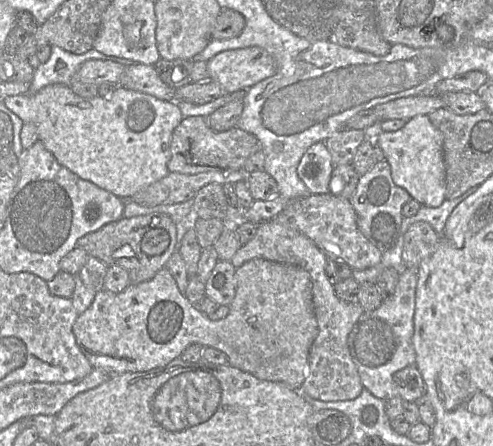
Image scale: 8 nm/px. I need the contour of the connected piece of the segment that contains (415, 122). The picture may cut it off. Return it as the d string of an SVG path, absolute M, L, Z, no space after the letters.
M417 115L406 122L405 126L394 132L381 132L376 141L389 163L394 183L405 189L412 199L421 205L439 207L446 199L446 171L443 155L443 134L430 121L428 115Z

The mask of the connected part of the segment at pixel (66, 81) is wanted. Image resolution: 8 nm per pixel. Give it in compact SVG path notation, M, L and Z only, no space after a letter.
M51 46L51 55L46 63L35 69L27 94L34 95L50 84L60 83L70 87L71 79L79 67L88 60L112 61L124 66L141 64L125 58L107 56L95 49L91 49L84 54L73 54L58 46Z

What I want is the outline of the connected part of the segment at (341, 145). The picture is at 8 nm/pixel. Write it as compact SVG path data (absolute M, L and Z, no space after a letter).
M342 129L327 138L324 142L333 166L352 163L357 148L364 140L364 131L358 129Z

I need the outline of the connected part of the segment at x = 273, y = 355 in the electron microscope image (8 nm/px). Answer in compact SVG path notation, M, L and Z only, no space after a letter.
M252 259L236 268L236 293L227 316L213 321L191 305L182 294L175 279L162 268L148 281L130 284L124 291L113 293L105 288L98 291L91 306L79 314L73 324L78 346L93 368L111 375L125 372L145 372L163 367L180 357L190 344L211 347L226 354L228 364L260 380L282 383L300 390L306 378L311 345L318 334L318 323L312 302L312 282L309 273L301 267Z

